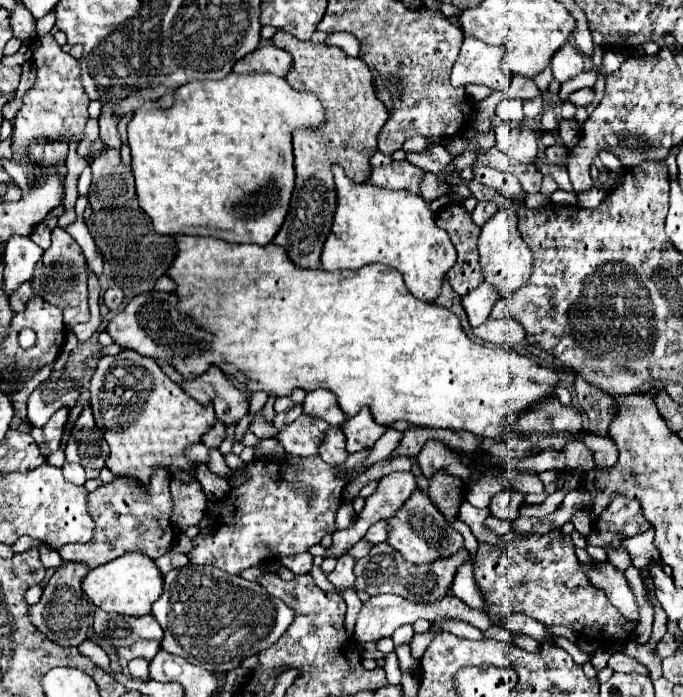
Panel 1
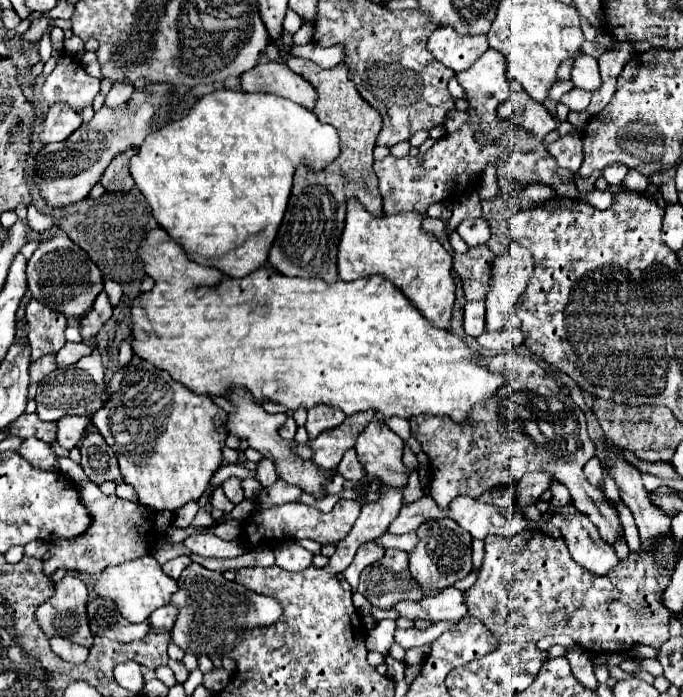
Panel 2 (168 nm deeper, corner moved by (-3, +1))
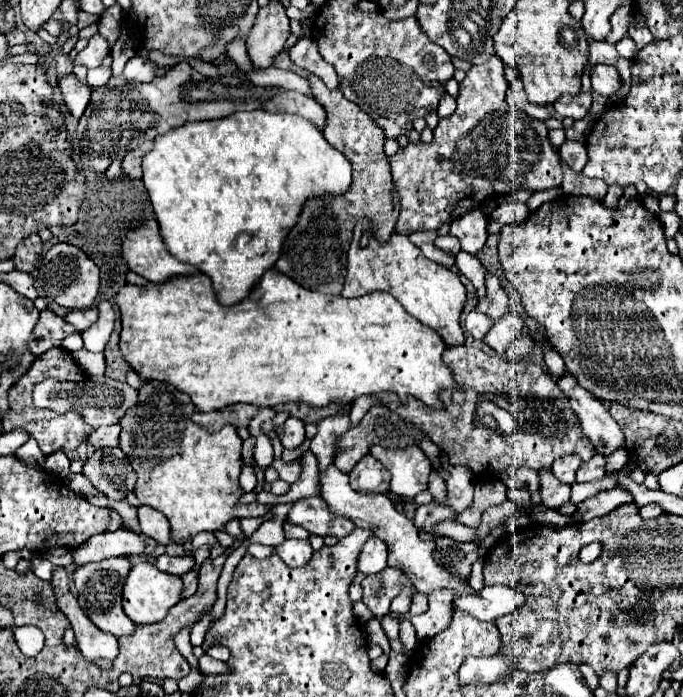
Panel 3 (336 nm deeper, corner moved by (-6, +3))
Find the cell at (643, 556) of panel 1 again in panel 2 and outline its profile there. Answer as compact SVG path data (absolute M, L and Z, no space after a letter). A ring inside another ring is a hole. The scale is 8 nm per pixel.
M506 352L482 358L480 364L486 364L492 372L506 374L508 382L488 406L476 406L466 424L454 424L442 416L412 416L408 420L412 436L430 456L430 496L438 508L446 510L456 496L478 498L490 488L516 486L524 474L542 470L554 474L554 478L570 490L572 504L582 510L596 524L600 536L614 546L616 540L624 538L616 504L610 502L602 490L588 484L582 472L584 464L594 456L594 442L588 436L584 412L532 358Z

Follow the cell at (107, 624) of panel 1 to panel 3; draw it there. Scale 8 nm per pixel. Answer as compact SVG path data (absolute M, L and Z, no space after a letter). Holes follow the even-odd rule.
M115 556L115 558L105 558L101 562L89 562L83 566L77 566L73 572L73 594L77 596L81 608L85 610L87 618L101 628L103 632L111 632L113 636L127 636L135 632L135 624L127 618L121 606L121 592L125 578L131 570L131 560L127 556Z

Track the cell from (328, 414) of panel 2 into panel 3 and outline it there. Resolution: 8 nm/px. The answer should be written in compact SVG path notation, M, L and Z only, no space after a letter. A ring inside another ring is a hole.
M337 414L337 416L329 416L327 420L321 420L317 424L319 432L317 436L311 440L309 450L315 454L319 468L325 470L327 464L331 466L335 460L335 452L337 452L337 440L349 430L349 416L347 414Z

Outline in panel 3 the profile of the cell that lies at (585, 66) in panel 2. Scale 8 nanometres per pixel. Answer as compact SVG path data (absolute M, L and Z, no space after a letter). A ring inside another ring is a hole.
M597 64L591 72L591 86L595 92L603 96L613 96L621 88L621 76L619 70L611 64Z

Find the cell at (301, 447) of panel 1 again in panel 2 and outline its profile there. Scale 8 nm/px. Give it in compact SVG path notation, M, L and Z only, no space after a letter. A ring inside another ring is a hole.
M354 414L346 416L346 420L326 430L324 434L318 434L316 438L308 440L308 446L312 448L312 460L316 466L322 468L336 468L342 454L354 446L358 434L366 428L366 424L374 418L374 414Z

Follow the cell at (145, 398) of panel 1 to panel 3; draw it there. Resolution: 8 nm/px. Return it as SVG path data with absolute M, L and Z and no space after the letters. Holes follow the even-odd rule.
M147 380L139 388L139 404L127 412L121 420L123 436L121 436L121 450L131 460L131 466L137 472L137 486L135 494L143 506L151 506L167 516L171 522L171 538L175 544L185 544L199 532L219 532L231 520L241 520L245 517L261 517L269 511L268 505L241 504L239 498L245 490L239 486L241 474L241 444L237 430L233 426L223 426L219 432L209 434L205 428L197 428L191 420L191 412L195 406L191 398L169 384Z

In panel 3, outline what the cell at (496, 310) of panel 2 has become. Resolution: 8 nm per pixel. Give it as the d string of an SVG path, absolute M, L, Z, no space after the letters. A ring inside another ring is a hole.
M509 308L507 316L499 322L495 322L495 326L491 328L491 332L483 338L483 342L487 346L491 346L495 350L495 354L507 354L507 346L521 334L523 330L523 318Z

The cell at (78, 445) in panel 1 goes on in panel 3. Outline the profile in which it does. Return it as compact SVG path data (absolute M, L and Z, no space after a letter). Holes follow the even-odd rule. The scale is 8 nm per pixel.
M101 448L83 466L83 476L111 500L125 500L135 490L135 470L121 448Z

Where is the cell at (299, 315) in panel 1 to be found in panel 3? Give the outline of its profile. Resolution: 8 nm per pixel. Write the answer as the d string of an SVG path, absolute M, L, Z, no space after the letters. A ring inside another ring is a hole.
M145 220L139 228L127 232L121 244L121 256L131 272L149 280L145 286L125 284L115 294L115 304L121 310L121 354L141 380L159 380L175 386L179 392L191 396L199 412L221 410L239 402L257 406L277 406L285 402L327 406L333 400L353 402L363 394L377 392L397 392L399 398L415 396L431 408L441 408L439 392L455 388L451 370L445 368L441 360L445 352L441 336L411 318L391 294L375 292L347 300L343 296L305 290L281 272L267 270L243 302L221 306L209 278L169 254L155 220Z

